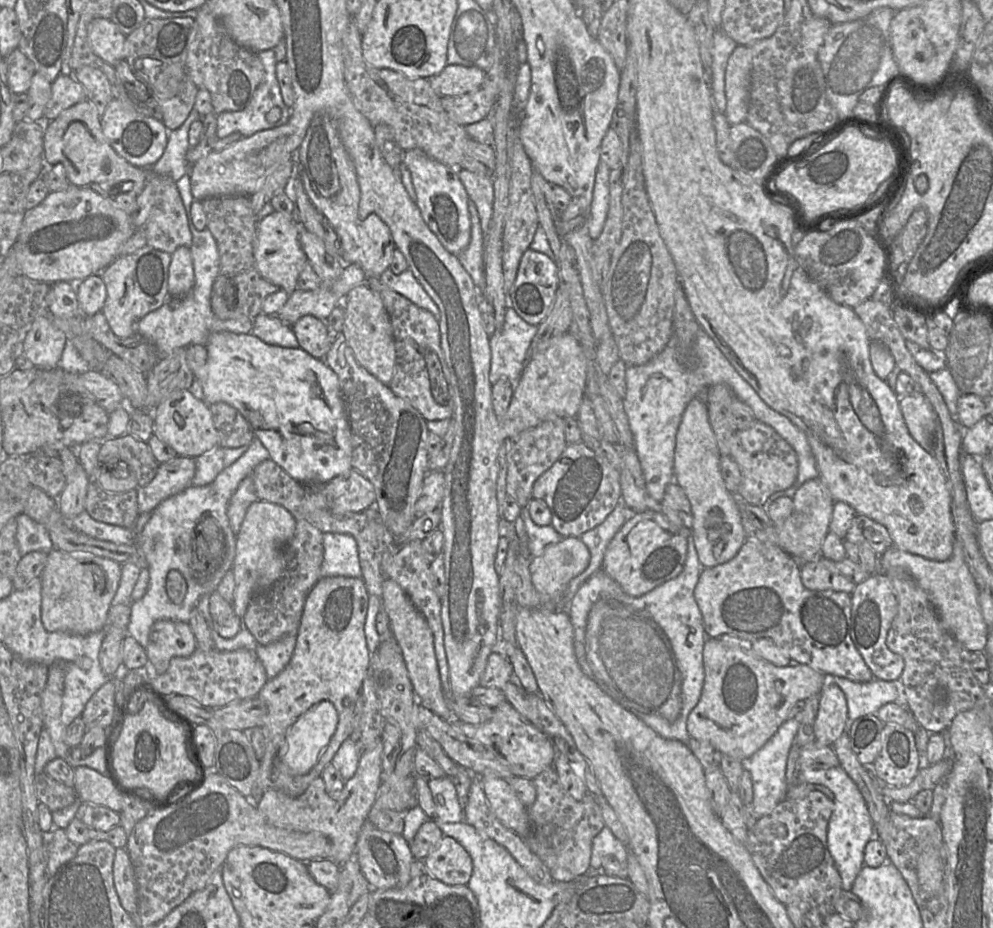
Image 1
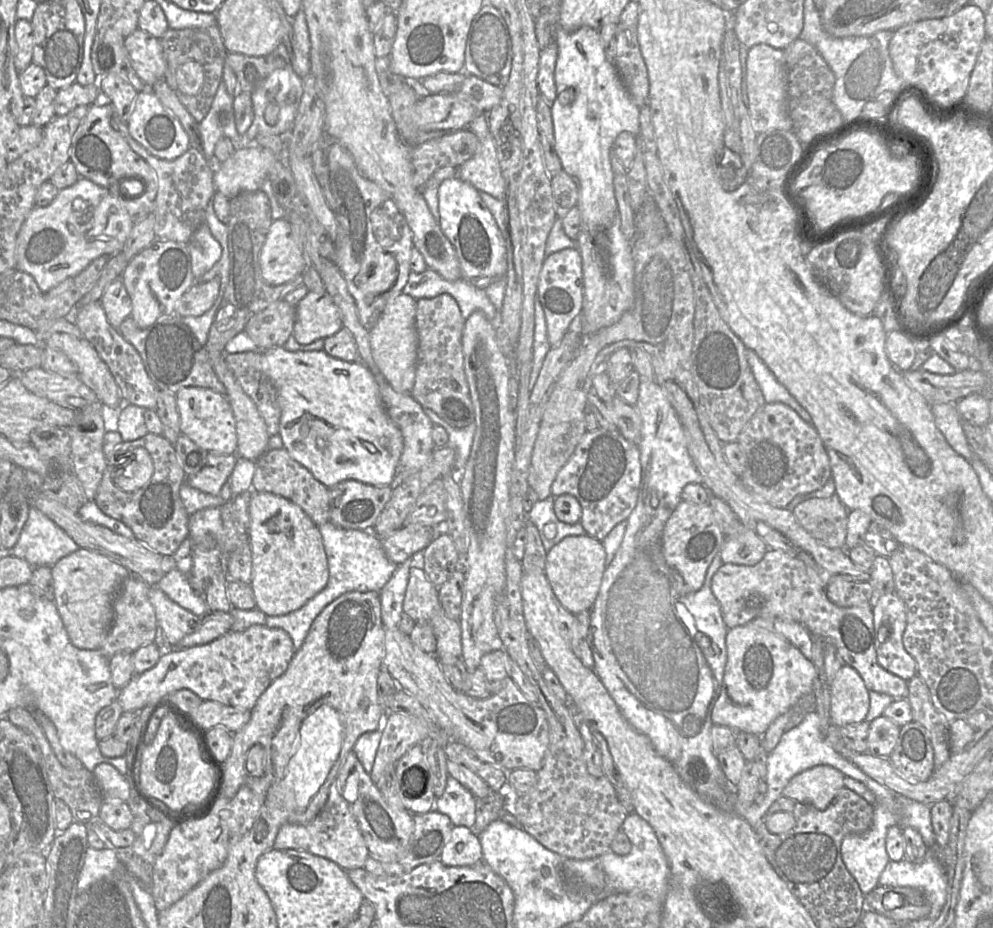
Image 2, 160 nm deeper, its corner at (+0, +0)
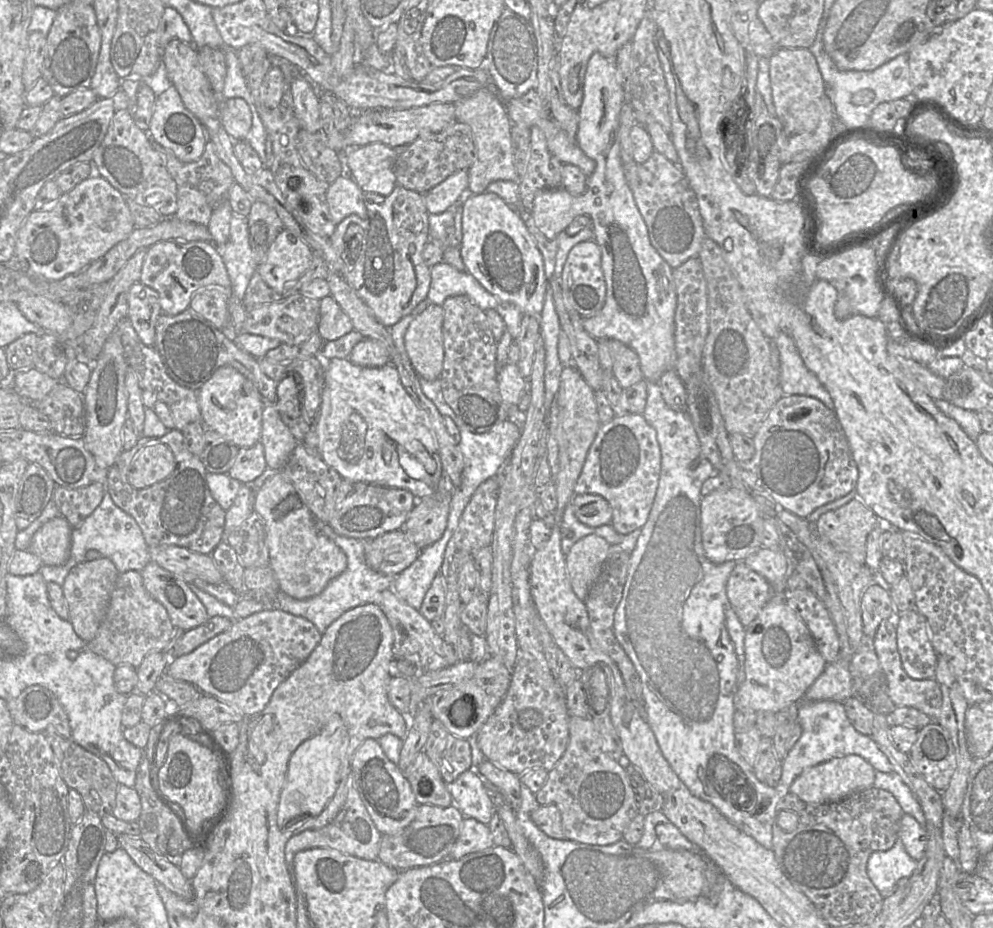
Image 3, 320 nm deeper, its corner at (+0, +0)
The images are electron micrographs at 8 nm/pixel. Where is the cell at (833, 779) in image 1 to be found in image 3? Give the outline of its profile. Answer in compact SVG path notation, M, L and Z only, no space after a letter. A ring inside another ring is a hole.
M898 839L891 849L870 855L867 874L880 894L886 898L899 887L898 881L910 877L916 867L917 861L908 855Z

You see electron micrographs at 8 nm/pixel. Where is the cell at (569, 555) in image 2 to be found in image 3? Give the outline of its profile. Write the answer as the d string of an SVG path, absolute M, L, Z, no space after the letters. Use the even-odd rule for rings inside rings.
M590 534L577 541L565 556L566 569L575 595L585 602L599 578L610 544L602 537Z

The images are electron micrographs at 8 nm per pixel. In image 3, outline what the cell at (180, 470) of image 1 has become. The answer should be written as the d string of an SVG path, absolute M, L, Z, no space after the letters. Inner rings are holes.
M259 442L248 448L241 448L235 463L227 474L242 484L252 483L267 470L264 447Z

